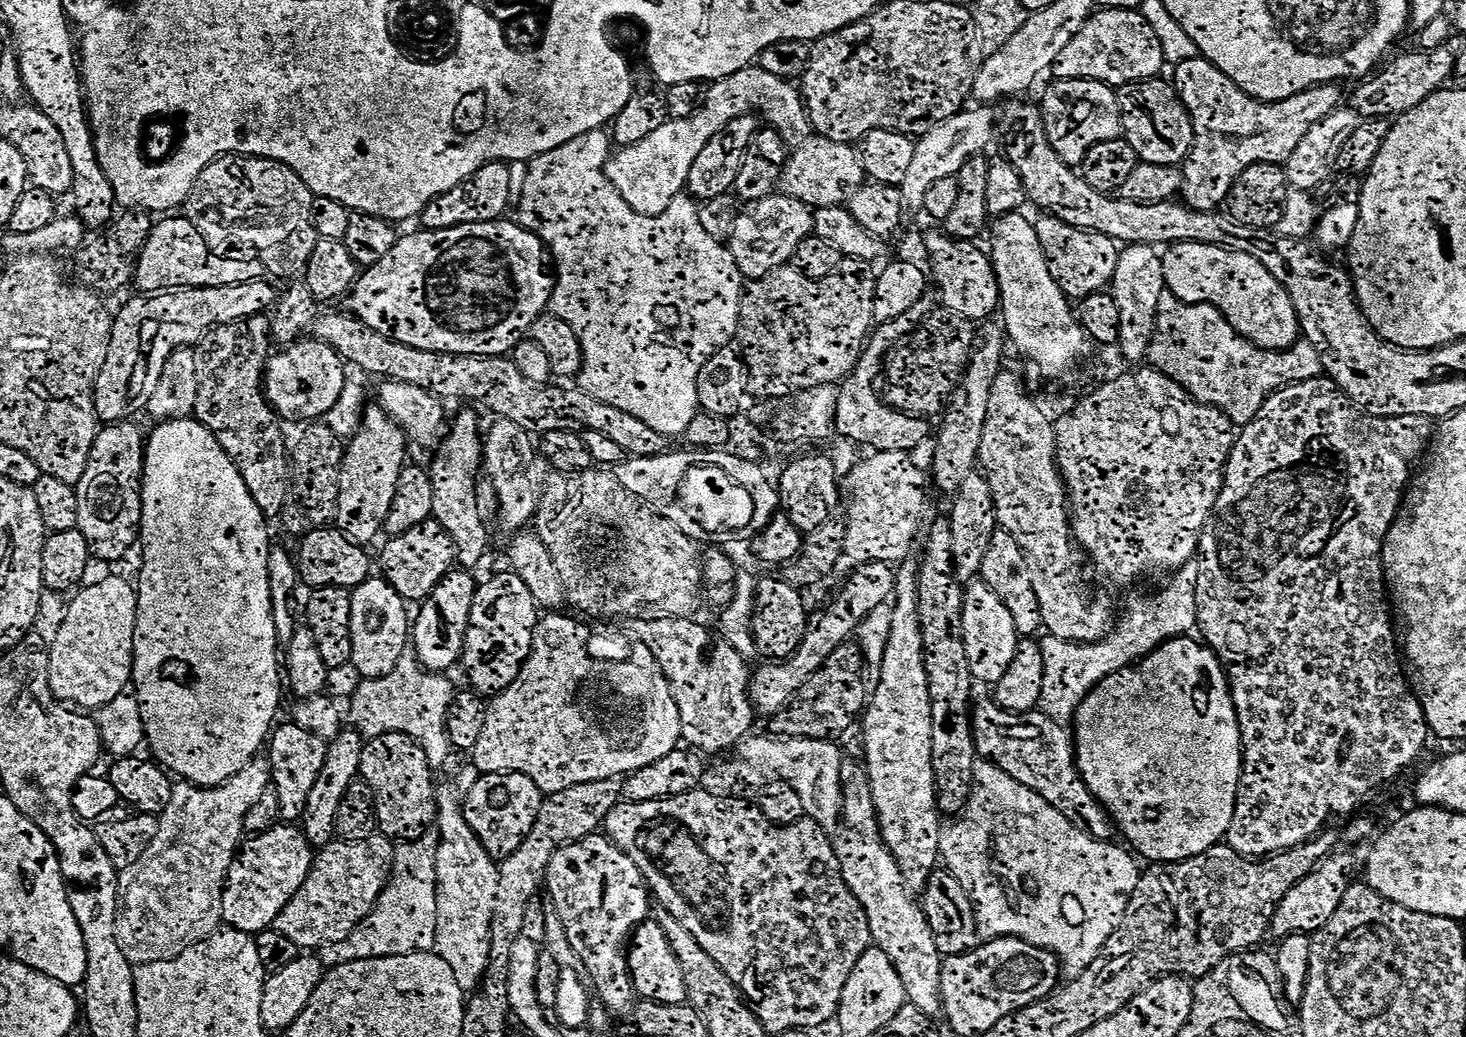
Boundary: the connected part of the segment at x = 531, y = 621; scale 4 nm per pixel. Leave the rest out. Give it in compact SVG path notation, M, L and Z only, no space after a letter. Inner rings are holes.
M511 570L500 572L489 580L475 585L472 603L466 611L468 629L464 632L464 653L459 653L459 667L464 667L468 680L477 693L495 694L507 685L514 675L512 659L520 652L520 647L530 640L528 631L536 624L538 605L533 600L526 582Z

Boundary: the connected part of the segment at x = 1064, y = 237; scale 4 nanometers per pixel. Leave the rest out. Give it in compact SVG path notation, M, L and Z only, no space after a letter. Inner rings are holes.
M1036 215L1040 216L1031 217L1032 228L1036 231L1040 253L1044 255L1044 265L1047 266L1050 278L1054 278L1056 285L1066 294L1073 294L1072 292L1092 294L1103 289L1110 276L1109 261L1108 264L1104 261L1105 241L1097 233L1070 226L1059 220L1057 216Z

